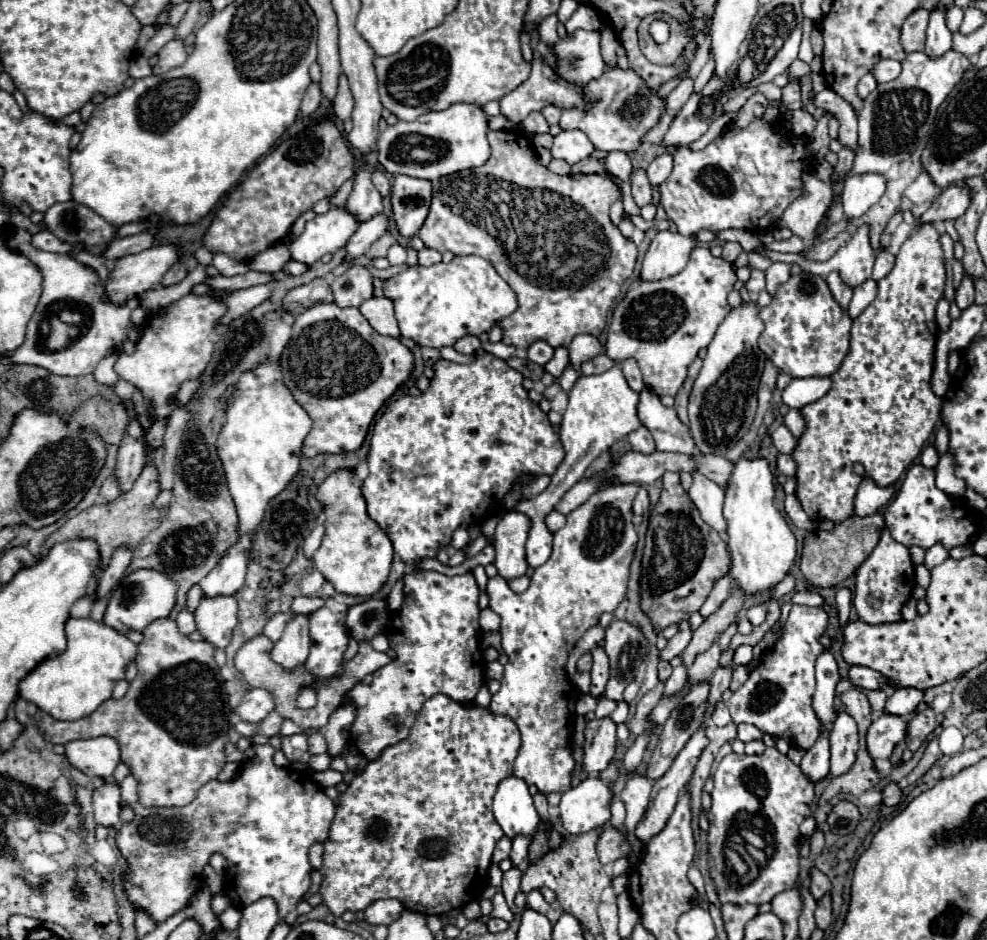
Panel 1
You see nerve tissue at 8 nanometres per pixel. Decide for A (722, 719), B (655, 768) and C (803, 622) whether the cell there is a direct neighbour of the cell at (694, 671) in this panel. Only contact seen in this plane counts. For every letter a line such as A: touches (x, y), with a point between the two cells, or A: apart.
A: apart
B: touches (698, 681)
C: apart

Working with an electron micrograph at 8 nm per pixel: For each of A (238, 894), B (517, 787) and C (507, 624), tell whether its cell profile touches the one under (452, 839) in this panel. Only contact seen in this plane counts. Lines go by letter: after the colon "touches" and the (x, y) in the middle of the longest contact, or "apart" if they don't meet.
A: touches (331, 822)
B: touches (492, 805)
C: touches (517, 729)

